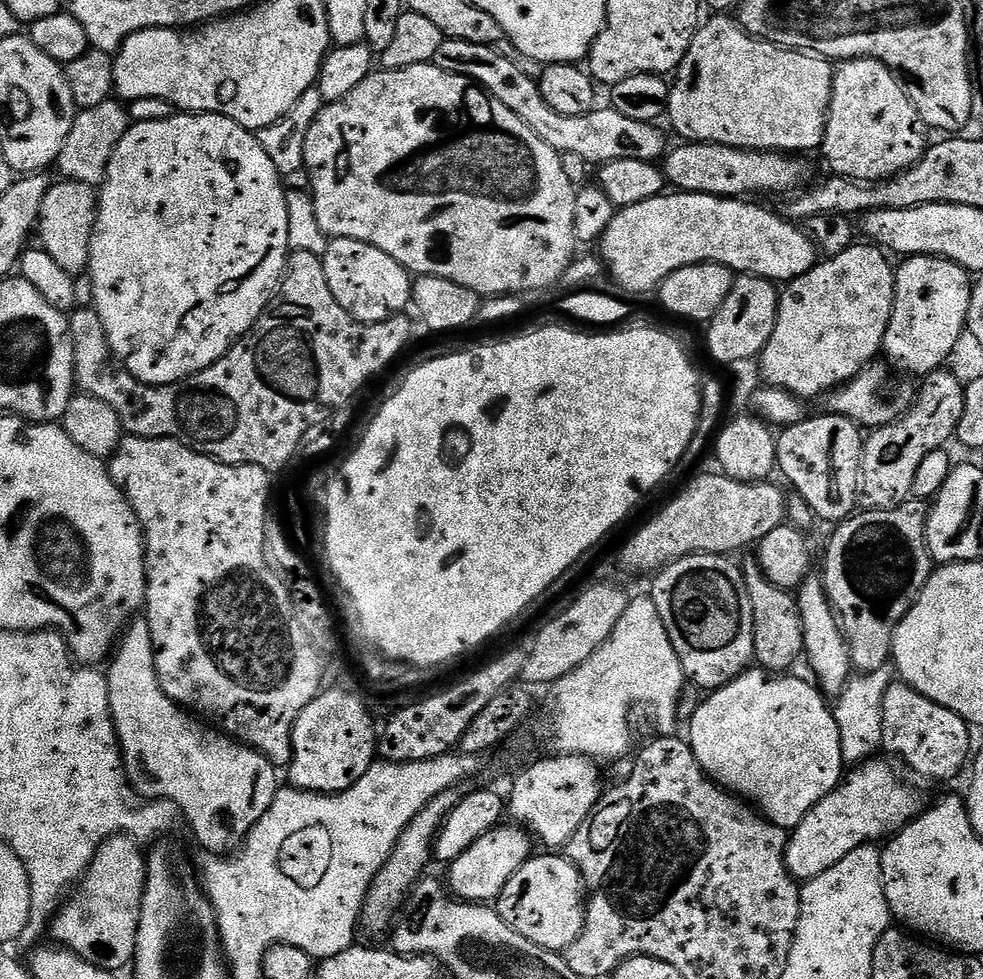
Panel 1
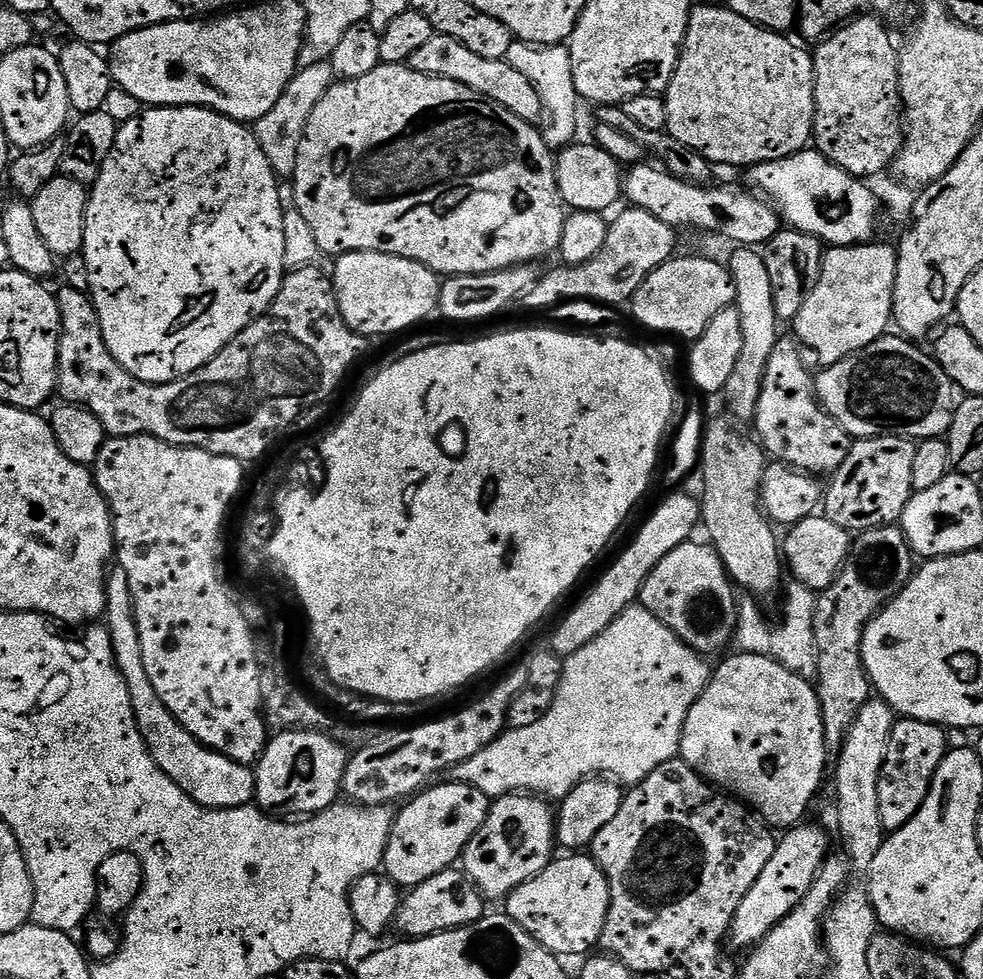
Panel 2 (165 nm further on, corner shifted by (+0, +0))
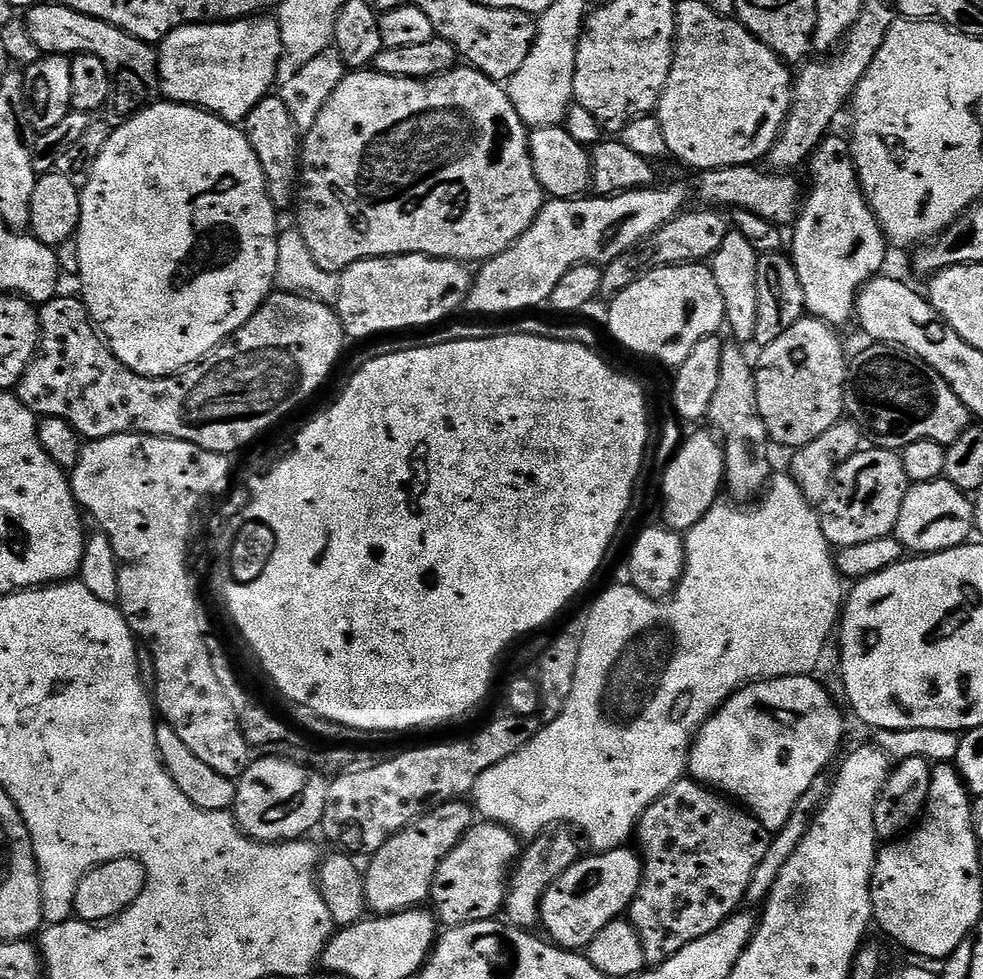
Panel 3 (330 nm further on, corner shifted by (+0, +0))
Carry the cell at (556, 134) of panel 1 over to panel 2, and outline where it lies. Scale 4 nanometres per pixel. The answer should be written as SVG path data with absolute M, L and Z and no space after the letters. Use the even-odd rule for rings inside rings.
M433 34L430 42L425 42L408 59L407 65L418 74L446 78L462 86L470 86L470 90L506 106L510 114L518 114L518 118L522 118L522 122L527 124L536 126L545 119L542 98L538 98L538 90L534 90L526 74L518 74L518 70L514 70L514 66L510 66L507 59L481 58L478 54L474 54L474 50L469 50L468 47L462 46L462 42L449 36Z

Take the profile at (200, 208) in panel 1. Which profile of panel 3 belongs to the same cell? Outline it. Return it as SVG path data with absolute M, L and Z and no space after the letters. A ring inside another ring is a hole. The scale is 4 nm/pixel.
M153 102L148 107L137 112L135 116L127 117L120 125L113 127L108 133L106 146L102 146L102 154L98 154L98 162L94 162L94 170L86 182L86 186L80 189L80 227L76 229L76 257L78 258L78 277L80 276L80 292L84 305L88 307L88 314L92 317L97 332L104 337L109 350L134 374L139 376L175 376L189 368L191 364L199 364L204 357L208 356L220 345L228 336L233 336L244 323L251 318L261 304L268 299L273 291L276 282L276 267L278 266L278 227L276 228L276 215L278 209L272 204L267 194L267 182L264 177L262 164L258 160L257 154L252 149L248 137L237 125L227 124L220 116L212 112L206 112L203 108L195 108L192 104L173 104L171 102Z

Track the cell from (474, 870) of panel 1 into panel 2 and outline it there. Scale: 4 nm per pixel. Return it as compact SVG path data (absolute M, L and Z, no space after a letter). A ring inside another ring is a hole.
M459 867L447 868L434 878L426 878L417 888L411 889L401 899L400 909L396 912L394 928L404 938L433 936L439 932L448 932L452 928L461 928L478 922L486 914L486 901L476 888L476 883Z

